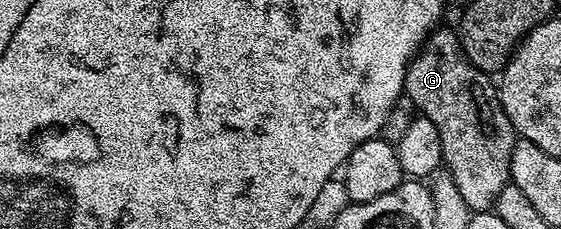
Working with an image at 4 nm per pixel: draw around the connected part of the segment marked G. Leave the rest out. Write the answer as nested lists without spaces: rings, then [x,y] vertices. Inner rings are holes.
[[[440,26],[429,32],[423,49],[408,63],[403,95],[410,98],[419,115],[438,126],[438,138],[442,138],[443,167],[458,186],[466,206],[473,212],[487,212],[495,205],[498,194],[502,194],[502,190],[510,182],[510,154],[518,137],[512,129],[510,118],[506,118],[506,110],[502,110],[500,93],[493,77],[469,62],[461,49],[459,35],[453,29],[451,32],[444,27]]]

